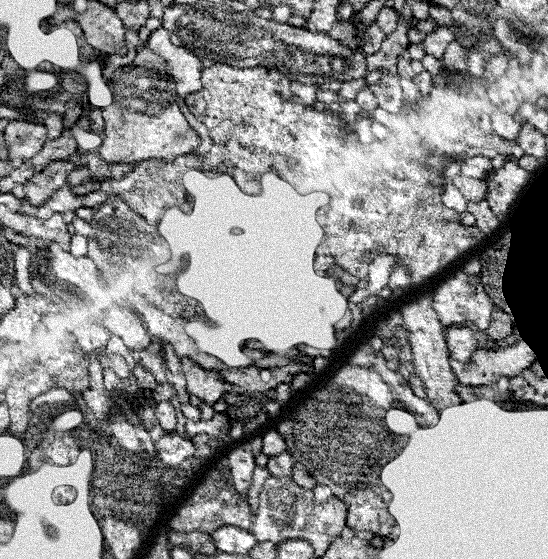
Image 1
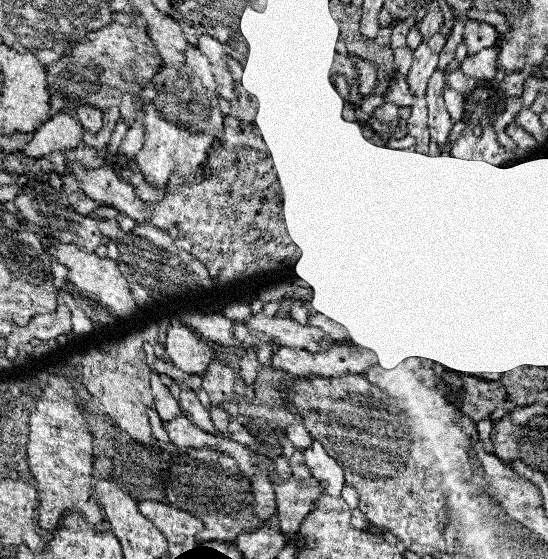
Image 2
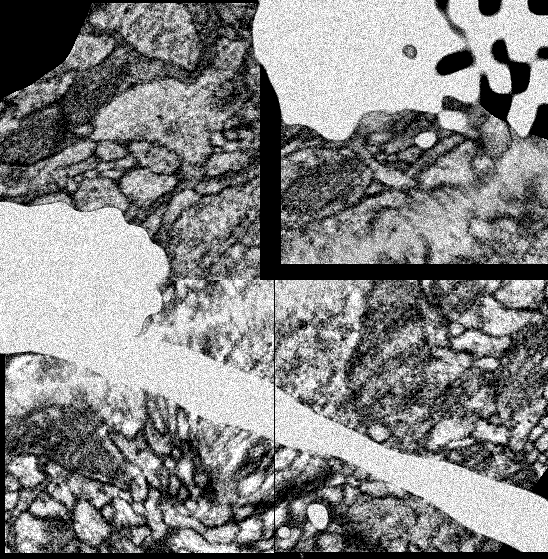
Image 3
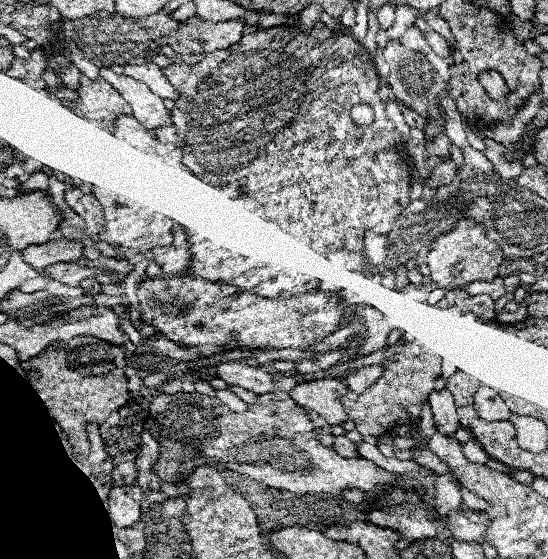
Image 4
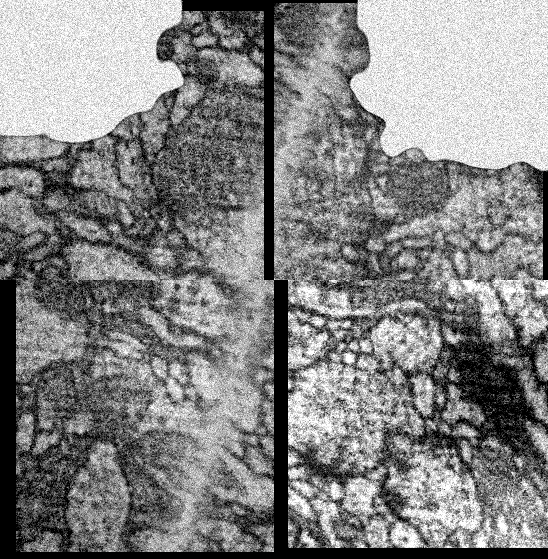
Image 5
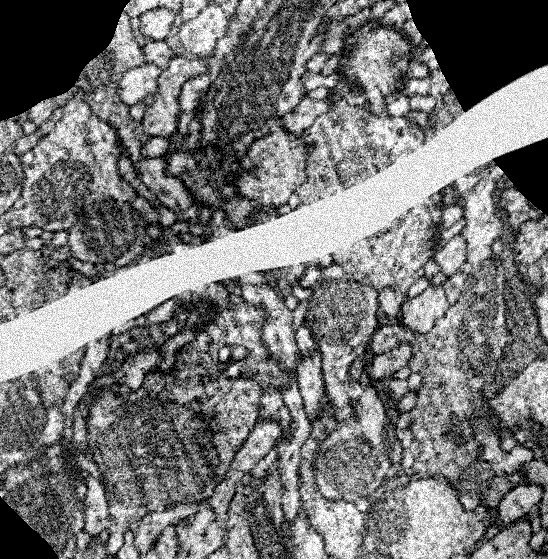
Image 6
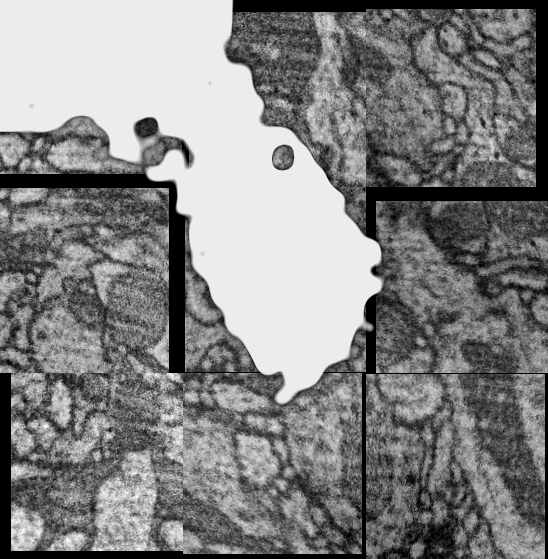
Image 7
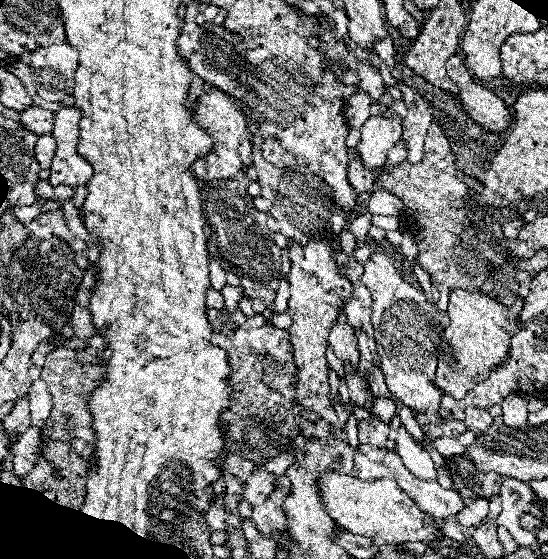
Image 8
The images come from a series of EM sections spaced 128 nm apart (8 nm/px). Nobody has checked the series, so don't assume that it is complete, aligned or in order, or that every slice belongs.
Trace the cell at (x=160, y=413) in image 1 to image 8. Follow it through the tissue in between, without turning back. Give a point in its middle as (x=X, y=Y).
(x=370, y=80)

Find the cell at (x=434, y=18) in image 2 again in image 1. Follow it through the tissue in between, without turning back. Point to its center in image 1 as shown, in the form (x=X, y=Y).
(x=387, y=22)

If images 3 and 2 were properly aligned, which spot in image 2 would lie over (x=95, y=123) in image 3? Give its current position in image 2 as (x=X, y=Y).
(x=169, y=446)

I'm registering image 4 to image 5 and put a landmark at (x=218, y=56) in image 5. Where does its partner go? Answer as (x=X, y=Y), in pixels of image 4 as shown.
(x=188, y=28)

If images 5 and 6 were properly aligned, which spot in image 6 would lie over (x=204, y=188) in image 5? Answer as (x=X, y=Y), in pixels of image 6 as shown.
(x=201, y=450)

